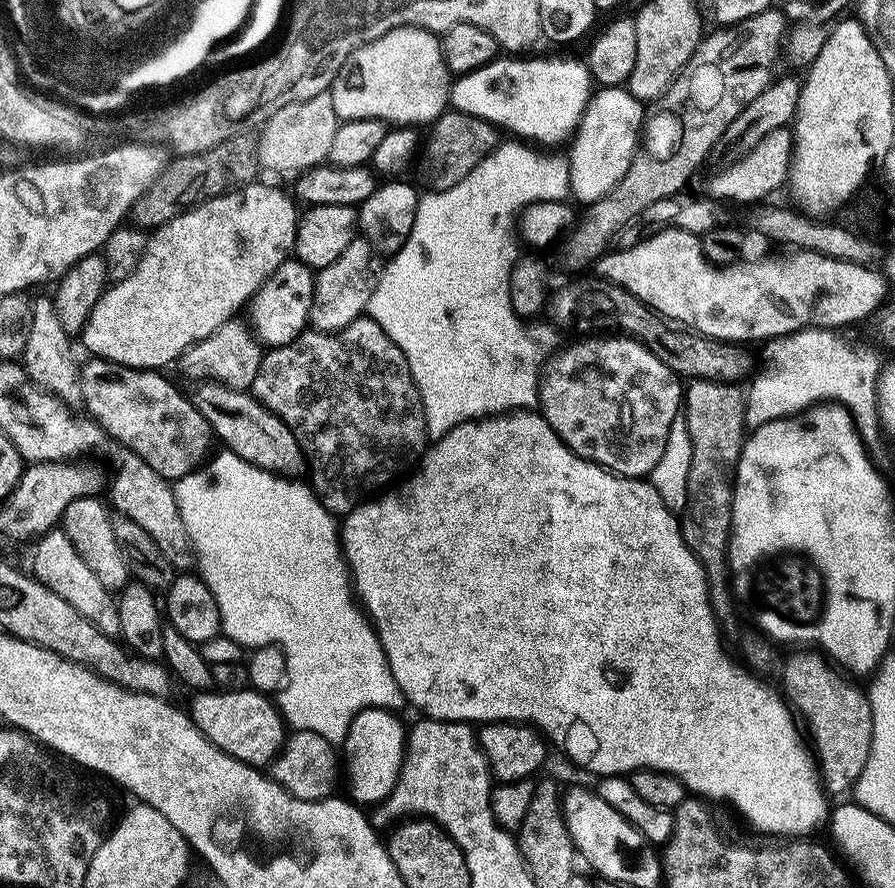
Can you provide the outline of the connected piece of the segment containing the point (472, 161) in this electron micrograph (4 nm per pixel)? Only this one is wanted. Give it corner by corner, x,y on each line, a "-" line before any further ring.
449,110
438,117
429,132
432,133
428,136
428,145
423,145
418,163
420,162
420,176
424,179
425,189
434,192
454,190
454,186
466,182
466,178
474,174
477,166
502,140
501,133
493,125
455,110

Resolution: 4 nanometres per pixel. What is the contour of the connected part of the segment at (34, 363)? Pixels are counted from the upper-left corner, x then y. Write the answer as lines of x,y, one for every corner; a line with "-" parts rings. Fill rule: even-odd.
48,296
36,298
33,303
32,324
26,334
22,363
33,384
58,397
72,411
78,412
84,408
85,394
81,385
82,370
79,362
76,362
72,342
72,336
58,320
53,299

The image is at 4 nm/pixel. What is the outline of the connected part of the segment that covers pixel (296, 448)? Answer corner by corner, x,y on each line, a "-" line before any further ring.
200,382
195,387
190,392
192,405
206,417
215,439
219,443
221,440
227,451
250,462
255,468
294,481
299,481
303,477
300,475
309,471
308,458
290,426
286,426
286,422
282,422
282,418
274,415
266,405
259,404
251,391
228,388
215,382

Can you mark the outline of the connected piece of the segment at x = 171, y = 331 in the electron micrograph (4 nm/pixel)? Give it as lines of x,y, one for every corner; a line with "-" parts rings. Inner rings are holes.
253,182
245,187
236,189
235,192
227,192
213,200
205,200
199,208
193,208
190,212
183,212
178,218
174,218
169,224
163,224
161,228
155,229
154,235
148,241
148,253
142,258
137,270
132,276
120,283
113,283
105,292
98,306
89,318
87,326
82,333
82,340
86,347
92,351
93,357
101,360
109,360
115,364
121,364
127,368
142,368
145,370
168,370
172,363
179,361
184,353
194,345
200,344
206,338
210,338
219,332
222,326
237,319
240,311
247,309
255,300
257,292
265,282
271,280
274,273
282,267
293,255
296,247
296,225
298,223
298,204
291,195
288,196
280,188
271,188
268,184

